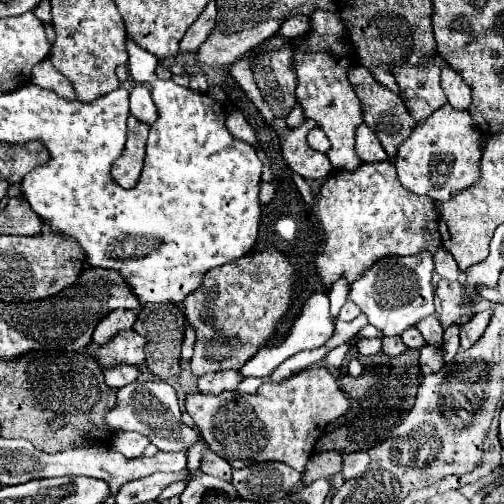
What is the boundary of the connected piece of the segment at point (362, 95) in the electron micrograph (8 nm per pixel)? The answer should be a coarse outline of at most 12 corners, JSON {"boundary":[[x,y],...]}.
{"boundary":[[350,68],[364,124],[390,158],[416,126],[368,68]]}

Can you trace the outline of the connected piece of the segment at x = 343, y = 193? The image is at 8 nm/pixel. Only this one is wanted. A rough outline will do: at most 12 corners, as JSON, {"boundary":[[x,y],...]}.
{"boundary":[[392,160],[330,174],[310,212],[326,290],[436,254],[436,202]]}

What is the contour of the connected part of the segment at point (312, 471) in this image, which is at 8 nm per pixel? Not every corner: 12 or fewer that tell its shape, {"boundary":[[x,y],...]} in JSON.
{"boundary":[[320,452],[310,458],[302,482],[332,478],[342,470],[342,454]]}

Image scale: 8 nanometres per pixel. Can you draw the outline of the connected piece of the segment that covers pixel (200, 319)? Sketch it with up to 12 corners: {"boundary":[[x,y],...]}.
{"boundary":[[274,248],[210,270],[184,300],[192,372],[240,370],[292,302]]}

